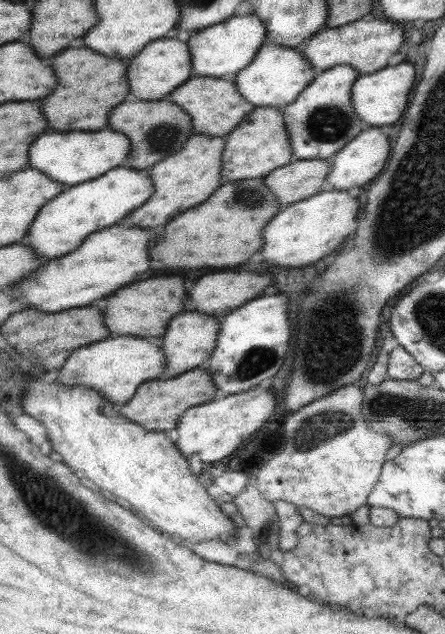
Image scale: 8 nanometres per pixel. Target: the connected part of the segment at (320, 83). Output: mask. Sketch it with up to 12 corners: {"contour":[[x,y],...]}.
{"contour":[[338,64],[282,108],[298,159],[326,159],[360,135],[360,73]]}

